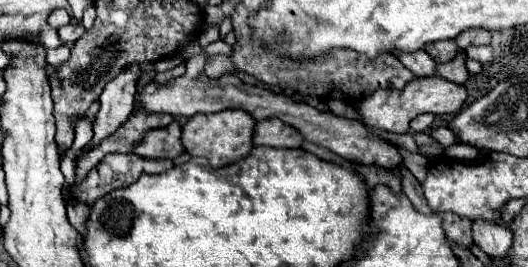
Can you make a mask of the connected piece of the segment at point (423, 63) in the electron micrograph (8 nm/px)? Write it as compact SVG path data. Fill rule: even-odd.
M416 51L416 53L394 53L414 75L418 77L432 77L436 75L436 61L426 53L426 51Z

